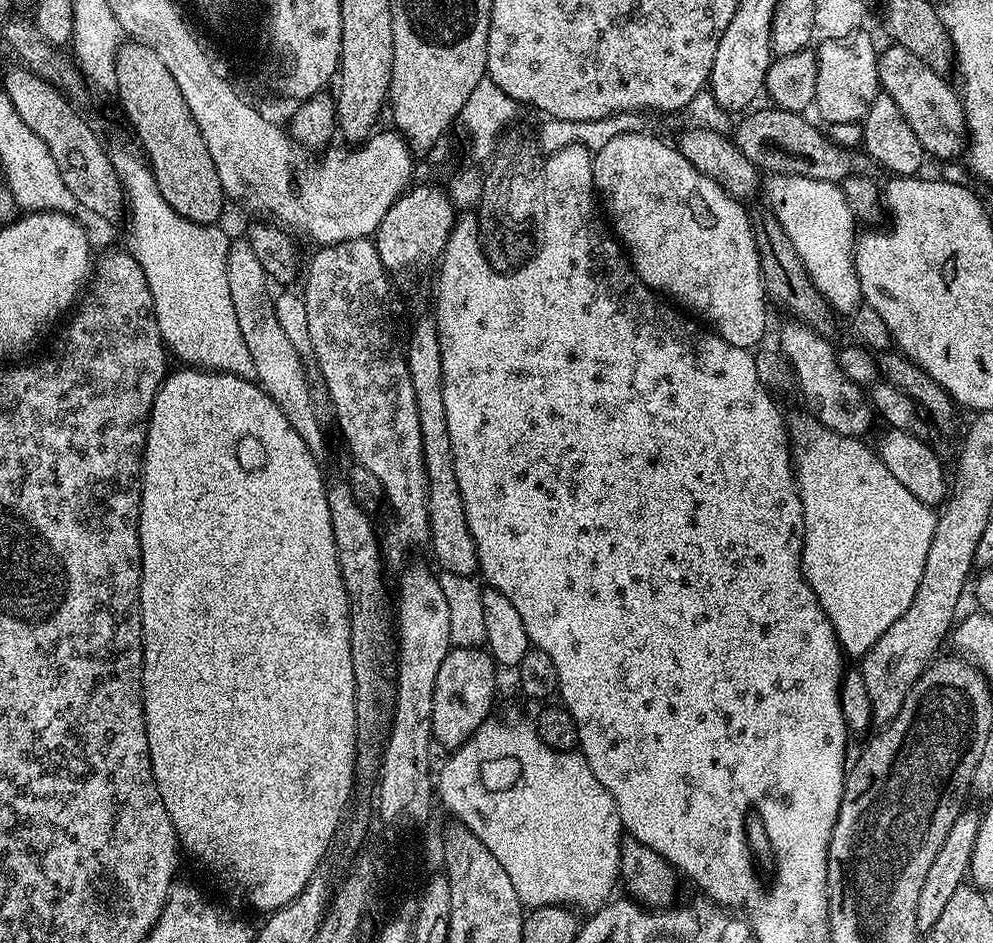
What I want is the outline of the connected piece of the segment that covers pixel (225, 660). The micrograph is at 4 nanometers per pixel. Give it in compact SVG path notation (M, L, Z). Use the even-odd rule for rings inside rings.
M180 366L180 367L177 367L177 369L178 369L178 370L177 370L177 372L175 372L175 370L172 370L172 371L169 371L169 372L168 372L168 373L167 373L167 375L165 375L165 377L164 377L164 380L163 380L163 381L162 381L162 383L160 383L160 389L159 389L159 390L158 390L158 394L157 394L157 395L156 395L156 397L155 397L155 398L154 398L154 406L153 406L153 407L152 407L152 412L151 412L151 414L149 414L149 415L148 415L148 437L147 437L147 438L146 438L146 442L145 442L145 443L144 443L144 466L143 466L143 469L142 469L142 471L141 471L141 474L140 474L140 625L141 625L141 626L142 626L142 642L143 642L143 643L144 643L144 669L143 669L143 670L142 670L142 678L141 678L141 679L140 679L140 686L141 686L141 689L142 689L142 691L143 691L143 694L144 694L144 721L145 721L145 722L146 722L146 738L147 738L147 739L148 739L148 745L149 745L149 746L150 746L150 766L151 766L151 767L152 767L152 769L153 769L153 770L154 770L154 782L155 782L155 783L156 783L156 785L157 785L157 786L158 786L158 794L162 794L162 802L163 802L163 803L164 803L164 805L165 805L165 806L166 806L166 814L170 814L170 822L174 822L174 830L175 830L175 831L176 831L176 838L177 838L177 840L179 840L179 841L180 841L180 847L181 847L181 849L183 849L183 851L184 851L184 852L185 852L185 853L187 853L187 855L188 855L188 852L189 852L189 854L190 854L190 855L192 855L192 856L193 856L193 858L194 858L194 859L196 859L196 860L201 860L201 862L202 862L202 863L204 863L204 864L205 864L205 866L206 866L206 867L208 867L208 868L209 868L209 870L210 870L210 871L212 871L212 872L221 872L221 874L222 874L222 875L224 875L224 876L229 876L229 878L230 878L230 879L232 879L232 880L233 880L233 882L234 882L234 883L236 883L236 884L237 884L237 886L238 886L238 887L240 887L240 888L241 888L241 890L242 890L242 891L244 891L244 892L245 892L245 894L246 894L246 895L248 895L248 900L249 900L249 902L250 902L250 903L252 903L252 904L253 904L253 906L254 906L254 907L256 907L256 908L257 908L257 910L258 910L258 911L260 911L260 912L264 912L264 913L263 913L263 914L271 914L271 913L273 913L273 912L276 912L276 911L277 911L277 910L279 910L279 908L281 908L281 907L282 907L282 906L286 906L286 905L287 905L287 904L289 904L289 903L290 903L290 902L294 902L294 898L298 898L298 894L302 894L302 890L303 890L303 889L304 889L304 887L305 887L305 886L306 886L306 882L310 882L310 878L311 878L311 877L312 877L312 875L314 875L314 874L315 874L315 872L316 872L316 871L317 871L317 870L318 870L318 869L320 869L320 867L321 867L321 866L322 866L322 865L323 865L323 864L324 864L324 863L325 863L325 861L324 861L324 855L326 855L326 854L327 854L327 852L328 852L328 847L330 847L330 846L331 846L331 844L332 844L332 839L334 839L334 838L335 838L335 836L336 836L336 831L338 831L338 830L339 830L339 828L340 828L340 831L341 831L341 828L342 828L342 821L343 821L343 820L344 820L344 819L345 819L345 816L346 816L346 813L347 813L347 812L348 812L348 811L349 811L349 808L348 808L348 799L350 799L350 798L351 798L351 796L352 796L352 784L353 784L353 785L354 785L354 781L355 781L355 780L356 780L356 711L355 711L355 710L354 710L354 662L353 662L353 661L352 661L352 651L351 651L351 650L350 650L350 622L349 622L349 621L348 621L348 617L349 617L349 615L350 615L350 609L349 609L349 607L348 607L348 591L347 591L347 590L346 590L346 586L345 586L345 585L344 585L344 579L343 579L343 578L342 578L342 570L341 570L341 569L340 569L340 563L339 563L339 562L338 562L338 554L337 554L337 553L336 553L336 543L335 543L335 542L334 542L334 530L333 530L333 529L332 529L332 523L331 523L331 522L330 522L330 506L329 506L329 505L328 505L328 488L327 488L327 487L326 487L326 483L325 483L325 484L324 484L324 476L323 476L323 474L322 474L322 473L320 473L320 472L323 472L323 471L322 471L322 466L321 466L321 464L319 464L319 463L318 463L318 462L316 462L316 461L315 461L315 460L314 460L314 457L313 457L313 455L311 455L311 454L310 454L310 452L309 452L309 450L308 450L308 449L307 449L307 448L306 448L306 444L305 444L305 442L302 442L302 440L301 440L301 439L300 439L300 438L298 438L298 433L297 433L297 431L295 431L295 430L294 430L294 429L293 429L293 427L292 427L292 426L290 426L290 423L288 423L288 422L287 422L287 420L286 420L286 417L285 417L285 415L284 415L284 414L282 414L282 410L280 410L280 409L279 409L279 408L278 408L278 406L277 406L277 405L276 405L276 404L275 404L275 403L274 403L274 402L273 402L273 401L272 401L272 400L271 400L271 399L270 399L270 398L269 398L269 397L268 397L268 396L267 396L267 394L266 394L266 393L265 393L265 392L264 392L264 391L263 391L263 389L262 389L262 388L261 388L261 387L260 387L260 385L259 385L259 384L258 384L258 383L256 383L256 382L253 382L253 381L250 381L250 380L243 380L243 379L242 379L242 378L238 378L238 377L237 377L237 376L235 376L235 375L234 375L234 374L226 374L226 373L225 373L225 372L205 372L205 371L203 371L203 370L201 370L201 369L198 369L198 368L190 368L190 367L187 367L187 366Z

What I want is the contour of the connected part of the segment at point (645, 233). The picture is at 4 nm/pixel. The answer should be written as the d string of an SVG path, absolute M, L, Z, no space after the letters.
M651 131L620 133L594 152L592 173L611 231L626 249L642 282L653 292L673 296L668 298L677 305L685 304L680 306L689 313L697 312L692 314L726 342L739 348L755 349L755 344L768 328L770 304L764 291L764 276L760 272L756 234L752 230L750 215L744 209L747 207L726 194L718 182L706 178L702 170L694 170L679 147L672 145L671 148L666 141L652 135Z

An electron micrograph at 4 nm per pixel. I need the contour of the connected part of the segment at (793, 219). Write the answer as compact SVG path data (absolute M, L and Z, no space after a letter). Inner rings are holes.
M772 174L767 177L766 192L767 188L768 204L772 207L769 208L771 215L776 216L782 230L786 230L786 238L794 242L794 250L798 250L798 258L802 258L814 286L837 313L855 312L862 300L854 259L854 249L858 239L858 231L856 232L858 221L846 202L843 187L840 184L832 184L828 180Z

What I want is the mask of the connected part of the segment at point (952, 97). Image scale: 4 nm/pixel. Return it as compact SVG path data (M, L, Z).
M892 44L881 51L878 56L878 78L880 87L902 110L902 118L910 122L910 130L918 142L922 142L925 153L929 157L937 156L940 160L948 160L965 151L968 127L964 121L964 107L955 87L944 81L941 73L935 72L922 58L910 54L902 46Z

